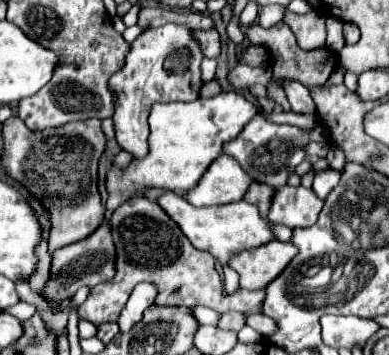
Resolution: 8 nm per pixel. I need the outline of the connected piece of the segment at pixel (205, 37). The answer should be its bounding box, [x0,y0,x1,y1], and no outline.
[193,28,221,58]

